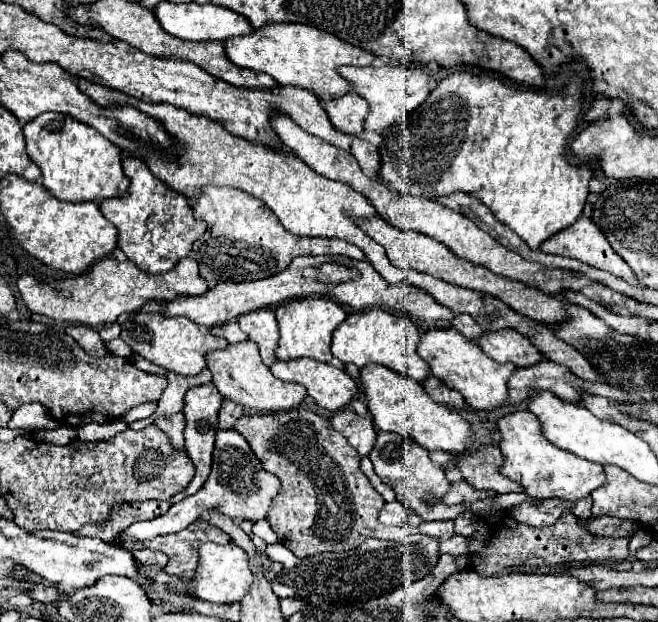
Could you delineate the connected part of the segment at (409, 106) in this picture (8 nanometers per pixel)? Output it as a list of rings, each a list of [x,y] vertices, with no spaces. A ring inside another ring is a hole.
[[[341,66],[339,74],[353,84],[353,92],[367,98],[371,104],[371,112],[365,120],[365,130],[383,132],[387,126],[395,124],[403,114],[421,106],[431,88],[427,84],[427,74],[421,68],[405,68],[405,66],[381,66],[381,68],[359,68],[359,66]]]

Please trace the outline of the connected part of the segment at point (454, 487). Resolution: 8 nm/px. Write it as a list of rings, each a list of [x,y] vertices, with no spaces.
[[[461,480],[461,482],[451,484],[447,494],[443,496],[443,502],[447,502],[447,504],[463,504],[463,502],[477,502],[477,500],[483,500],[487,496],[493,496],[493,492],[491,490],[485,490],[485,492],[475,490],[465,480]]]

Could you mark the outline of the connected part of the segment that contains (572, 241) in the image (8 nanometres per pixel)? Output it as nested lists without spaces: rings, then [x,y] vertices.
[[[579,216],[577,222],[575,222],[571,228],[567,226],[567,228],[563,228],[561,232],[553,234],[551,238],[547,238],[547,240],[541,244],[541,250],[547,252],[547,254],[559,254],[559,256],[577,258],[577,260],[581,260],[581,262],[585,262],[585,264],[589,264],[589,266],[595,266],[595,268],[599,268],[599,270],[607,270],[607,272],[615,274],[615,276],[627,280],[627,282],[633,284],[633,286],[641,286],[641,284],[637,282],[633,270],[627,266],[627,262],[625,262],[619,254],[613,252],[613,248],[611,248],[611,244],[607,242],[605,234],[603,234],[587,216]]]

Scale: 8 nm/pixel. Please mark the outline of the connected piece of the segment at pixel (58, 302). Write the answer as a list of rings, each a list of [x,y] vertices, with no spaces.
[[[103,258],[91,270],[81,276],[67,278],[53,286],[53,282],[43,282],[33,276],[21,276],[17,288],[25,306],[31,312],[45,314],[57,322],[73,322],[99,328],[103,322],[115,322],[123,312],[137,312],[143,304],[151,300],[173,300],[179,294],[199,296],[209,290],[199,274],[199,264],[191,258],[183,258],[173,270],[165,274],[145,274],[129,260],[119,262],[117,258]]]

